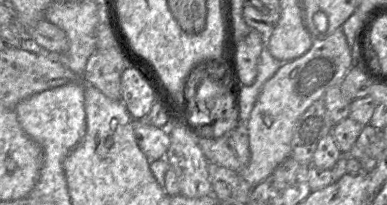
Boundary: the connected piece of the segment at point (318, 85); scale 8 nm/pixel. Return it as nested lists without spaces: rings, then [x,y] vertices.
[[[338,28],[325,39],[315,41],[304,55],[283,63],[264,83],[247,123],[250,160],[247,166],[238,172],[251,187],[264,181],[280,164],[291,157],[291,141],[297,120],[315,101],[324,96],[328,88],[339,85],[353,65],[352,51],[342,29]]]

